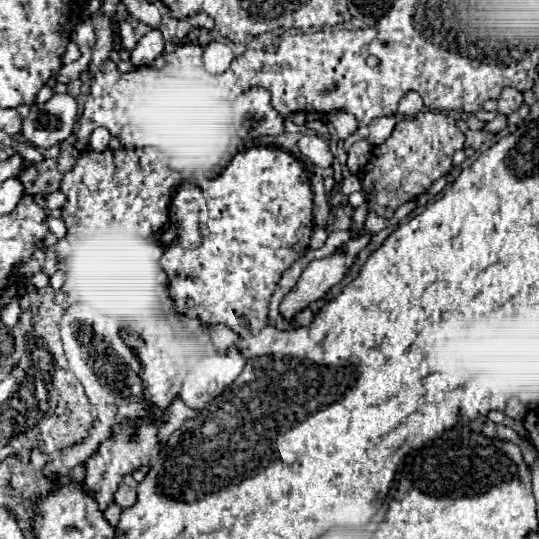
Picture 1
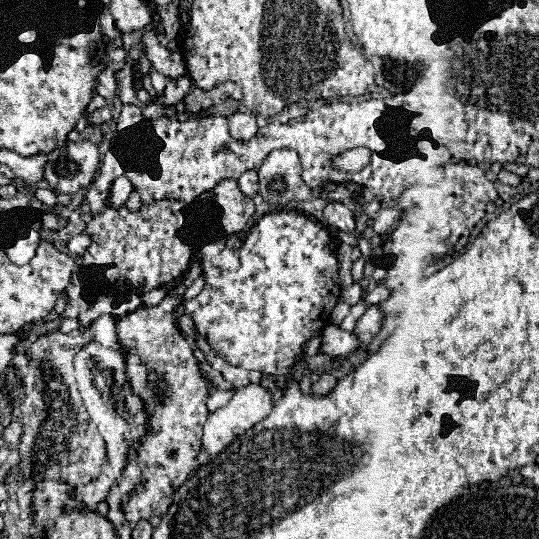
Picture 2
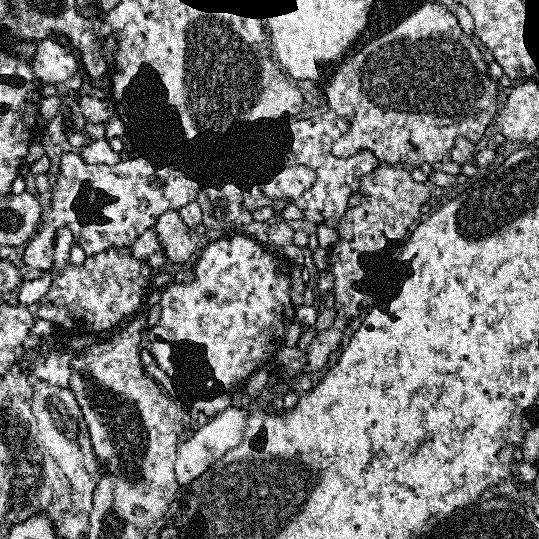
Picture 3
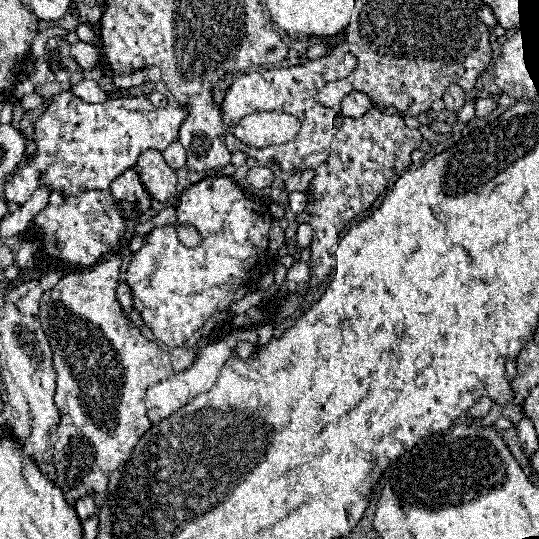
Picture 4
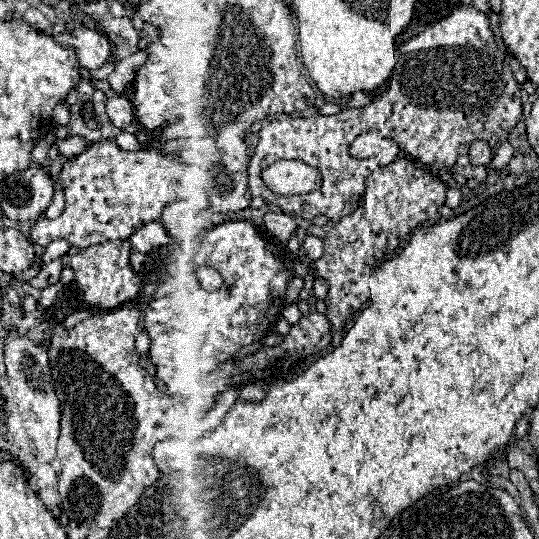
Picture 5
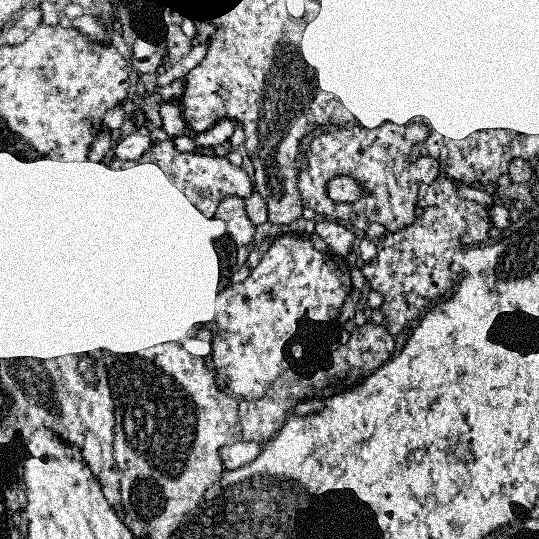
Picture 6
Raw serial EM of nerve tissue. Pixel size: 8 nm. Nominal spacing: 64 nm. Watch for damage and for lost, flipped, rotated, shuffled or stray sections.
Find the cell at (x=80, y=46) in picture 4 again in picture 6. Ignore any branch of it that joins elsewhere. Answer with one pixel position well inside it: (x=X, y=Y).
(x=173, y=117)

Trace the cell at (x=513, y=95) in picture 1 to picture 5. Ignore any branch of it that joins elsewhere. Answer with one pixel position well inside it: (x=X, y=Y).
(x=481, y=153)

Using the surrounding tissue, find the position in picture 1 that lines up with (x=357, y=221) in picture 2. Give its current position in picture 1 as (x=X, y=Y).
(x=330, y=150)

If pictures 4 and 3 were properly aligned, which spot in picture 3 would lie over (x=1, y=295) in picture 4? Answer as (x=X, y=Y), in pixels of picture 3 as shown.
(x=25, y=361)

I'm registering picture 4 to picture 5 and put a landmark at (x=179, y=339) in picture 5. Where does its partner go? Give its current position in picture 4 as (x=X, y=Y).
(x=158, y=284)

